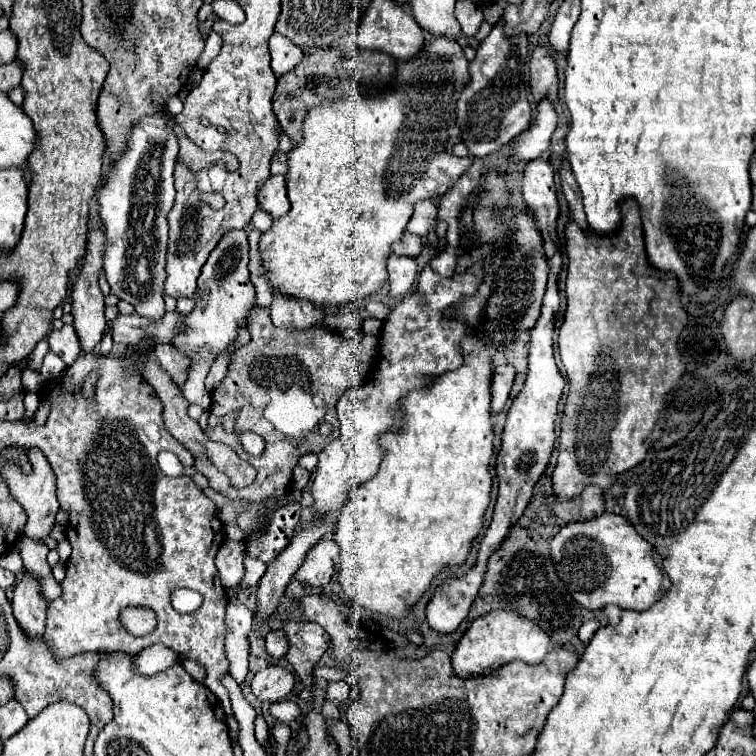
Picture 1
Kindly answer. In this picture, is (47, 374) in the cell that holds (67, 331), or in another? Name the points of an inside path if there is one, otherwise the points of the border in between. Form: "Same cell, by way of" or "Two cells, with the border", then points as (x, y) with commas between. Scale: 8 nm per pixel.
Two cells, with the border (49, 351), (52, 351), (54, 352), (54, 354), (57, 354), (66, 363), (67, 367)

